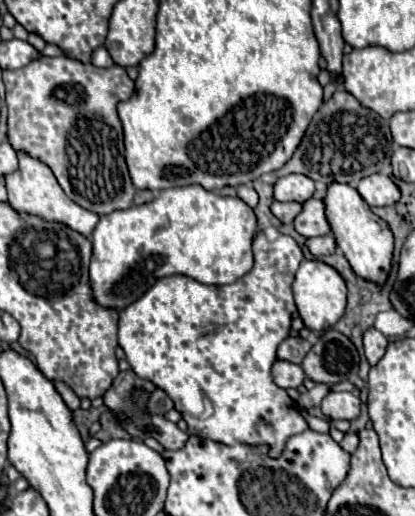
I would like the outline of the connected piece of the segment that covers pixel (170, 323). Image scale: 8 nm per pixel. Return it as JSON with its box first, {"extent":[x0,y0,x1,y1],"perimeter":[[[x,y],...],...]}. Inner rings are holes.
{"extent":[118,233,308,457],"perimeter":[[[258,233],[254,237],[254,267],[238,281],[214,287],[202,285],[186,275],[170,275],[158,279],[142,297],[120,311],[118,343],[124,349],[130,367],[138,377],[150,379],[170,395],[192,435],[226,445],[270,445],[270,455],[278,457],[290,435],[308,429],[296,403],[292,403],[288,393],[272,381],[276,349],[292,329],[296,305],[290,285],[302,259],[302,249],[292,237],[280,235],[276,241],[268,241],[264,233]],[[204,397],[212,403],[214,413],[200,419],[198,415],[204,411]]]}

